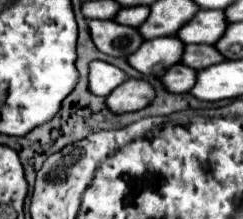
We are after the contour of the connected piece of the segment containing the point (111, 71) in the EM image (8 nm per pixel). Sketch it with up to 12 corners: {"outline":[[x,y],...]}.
{"outline":[[107,62],[89,64],[89,88],[107,96],[125,72]]}

